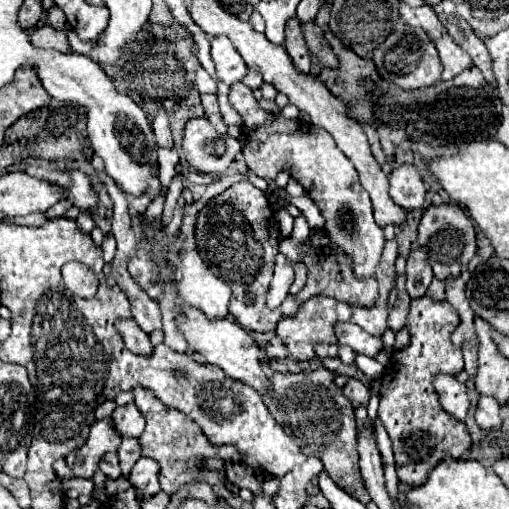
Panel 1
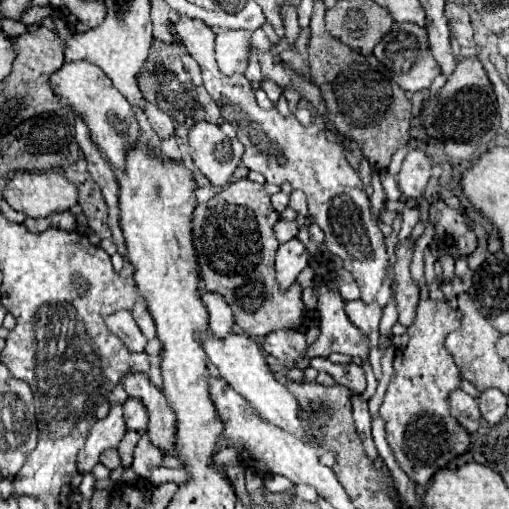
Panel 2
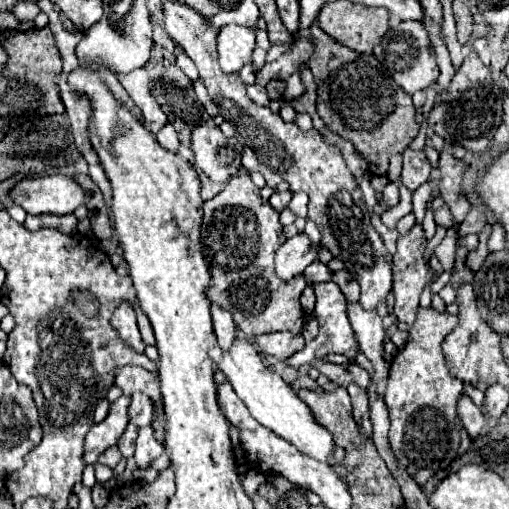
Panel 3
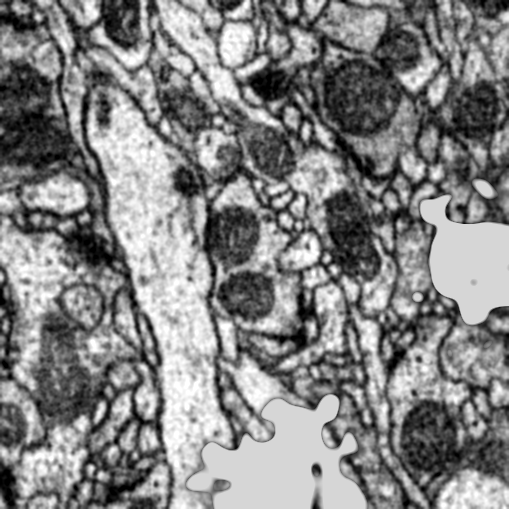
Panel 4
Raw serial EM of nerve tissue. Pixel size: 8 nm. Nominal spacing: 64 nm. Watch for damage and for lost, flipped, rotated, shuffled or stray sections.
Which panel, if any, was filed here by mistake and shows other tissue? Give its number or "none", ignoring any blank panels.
none

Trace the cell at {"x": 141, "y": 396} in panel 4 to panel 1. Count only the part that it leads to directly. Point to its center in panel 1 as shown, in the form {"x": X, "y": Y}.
{"x": 130, "y": 423}

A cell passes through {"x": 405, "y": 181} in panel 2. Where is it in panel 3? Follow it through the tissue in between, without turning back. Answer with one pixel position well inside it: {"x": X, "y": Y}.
{"x": 416, "y": 170}

